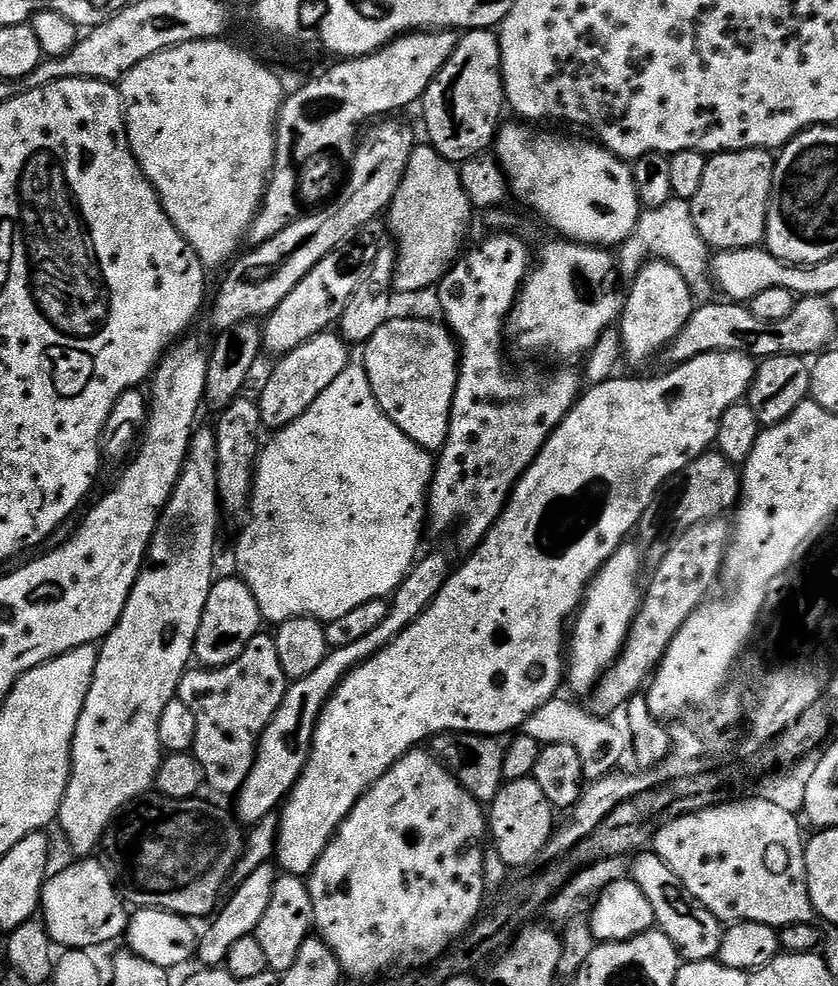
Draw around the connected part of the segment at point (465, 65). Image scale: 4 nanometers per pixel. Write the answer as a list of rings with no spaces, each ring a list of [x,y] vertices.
[[[473,28],[465,31],[457,39],[454,54],[450,54],[446,66],[442,66],[434,82],[430,82],[430,86],[424,92],[422,107],[424,107],[424,128],[428,131],[427,143],[450,163],[462,165],[467,160],[473,160],[475,156],[485,155],[493,147],[496,134],[502,127],[500,115],[506,112],[501,66],[499,35],[487,28]]]

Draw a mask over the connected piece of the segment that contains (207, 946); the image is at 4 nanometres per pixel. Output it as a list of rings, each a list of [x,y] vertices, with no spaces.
[[[266,863],[258,866],[258,870],[254,870],[254,874],[250,874],[235,885],[237,888],[233,890],[232,897],[230,897],[230,892],[227,899],[223,901],[219,911],[211,917],[210,923],[212,925],[205,932],[203,929],[199,933],[195,959],[197,961],[201,960],[201,965],[204,968],[218,968],[223,966],[226,962],[226,954],[230,954],[231,948],[241,938],[246,938],[255,933],[258,922],[262,922],[262,918],[266,914],[266,909],[270,907],[270,898],[274,895],[274,882],[277,875],[277,869],[271,863]]]

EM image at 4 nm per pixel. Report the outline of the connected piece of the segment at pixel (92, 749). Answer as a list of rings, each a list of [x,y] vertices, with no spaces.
[[[197,427],[192,434],[182,474],[160,512],[160,521],[148,543],[148,553],[134,582],[134,590],[130,590],[126,610],[122,610],[118,626],[114,626],[112,633],[99,645],[90,694],[86,694],[72,739],[72,777],[66,786],[58,817],[58,825],[68,835],[68,844],[77,852],[77,857],[91,857],[100,839],[103,836],[105,839],[112,821],[155,785],[162,759],[158,722],[162,719],[162,710],[177,699],[180,680],[193,663],[198,622],[202,622],[202,610],[206,610],[206,598],[210,598],[214,583],[216,535],[222,521],[217,490],[217,454],[215,431],[211,427]]]

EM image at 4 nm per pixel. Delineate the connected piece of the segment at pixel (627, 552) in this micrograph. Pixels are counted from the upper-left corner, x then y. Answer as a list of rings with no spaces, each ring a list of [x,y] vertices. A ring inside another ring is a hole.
[[[626,542],[592,577],[571,621],[570,635],[566,640],[566,684],[572,687],[573,697],[591,697],[596,683],[620,656],[624,639],[628,636],[632,619],[638,614],[641,603],[640,552],[632,542]]]

